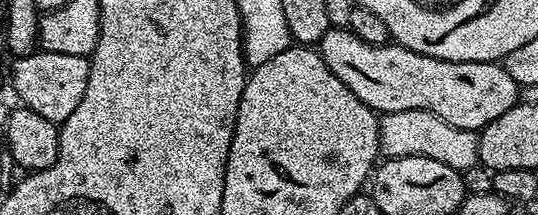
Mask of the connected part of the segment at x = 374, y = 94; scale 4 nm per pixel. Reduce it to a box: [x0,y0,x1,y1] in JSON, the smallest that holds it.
[318,27,522,133]

